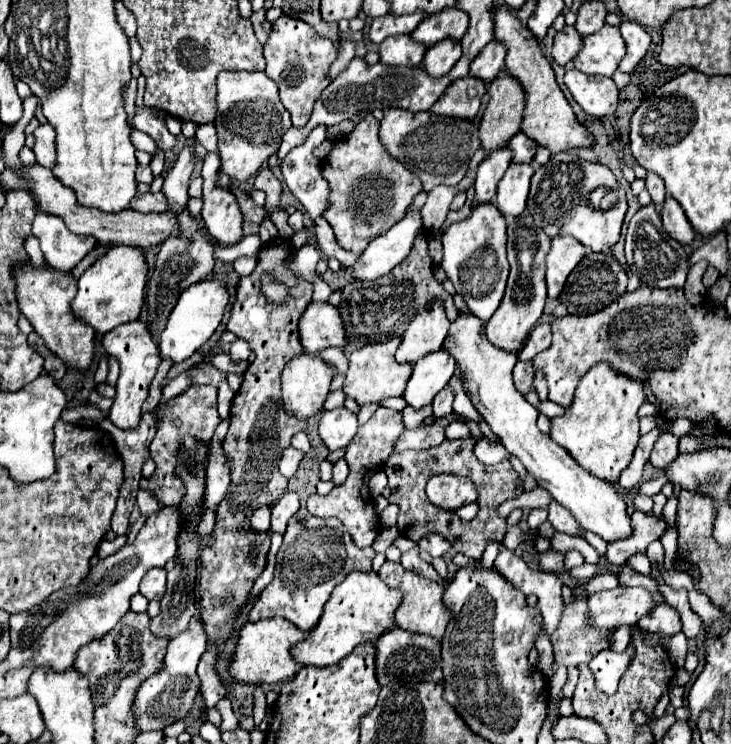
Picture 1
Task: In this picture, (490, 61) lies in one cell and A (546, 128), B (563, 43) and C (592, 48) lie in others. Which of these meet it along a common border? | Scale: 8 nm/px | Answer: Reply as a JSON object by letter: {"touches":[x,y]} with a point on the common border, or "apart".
{"A":{"touches":[506,50]},"B":"apart","C":"apart"}

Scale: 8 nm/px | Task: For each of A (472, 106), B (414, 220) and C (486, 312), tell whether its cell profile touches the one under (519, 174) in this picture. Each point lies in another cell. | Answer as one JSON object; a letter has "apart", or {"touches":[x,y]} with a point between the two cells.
{"A":"apart","B":"apart","C":{"touches":[498,209]}}

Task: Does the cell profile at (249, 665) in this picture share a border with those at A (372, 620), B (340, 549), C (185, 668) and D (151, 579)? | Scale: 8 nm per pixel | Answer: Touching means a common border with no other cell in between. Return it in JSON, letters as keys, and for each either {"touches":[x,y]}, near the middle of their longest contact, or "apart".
{"A":{"touches":[294,646]},"B":{"touches":[284,619]},"C":"apart","D":"apart"}

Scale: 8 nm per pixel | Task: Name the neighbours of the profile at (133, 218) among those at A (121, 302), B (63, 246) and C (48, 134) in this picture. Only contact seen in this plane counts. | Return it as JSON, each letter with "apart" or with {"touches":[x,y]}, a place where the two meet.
{"A":{"touches":[129,245]},"B":{"touches":[66,224]},"C":{"touches":[43,165]}}

